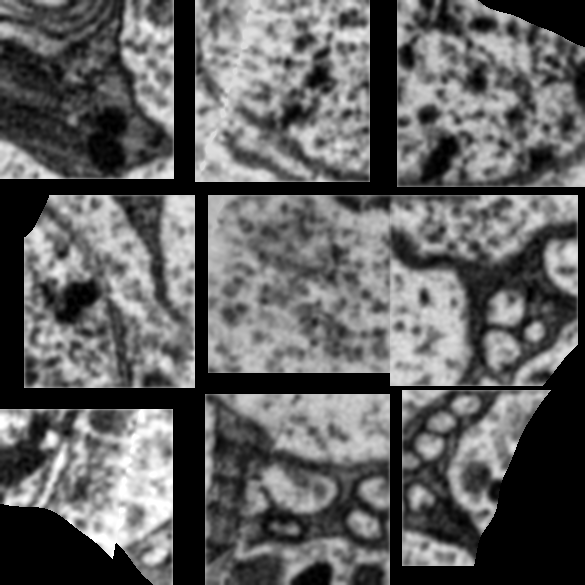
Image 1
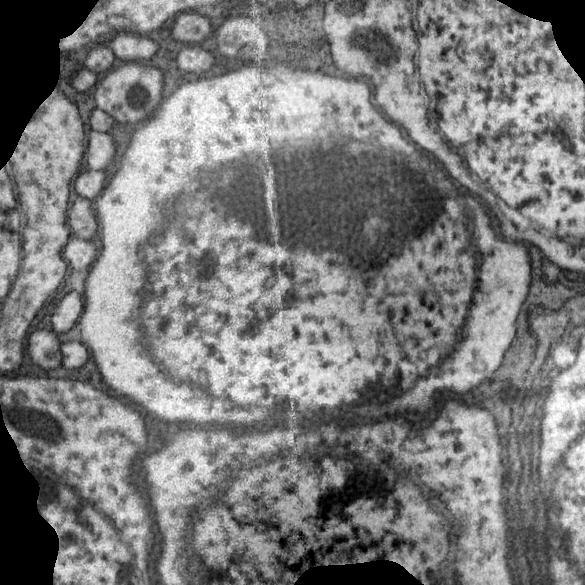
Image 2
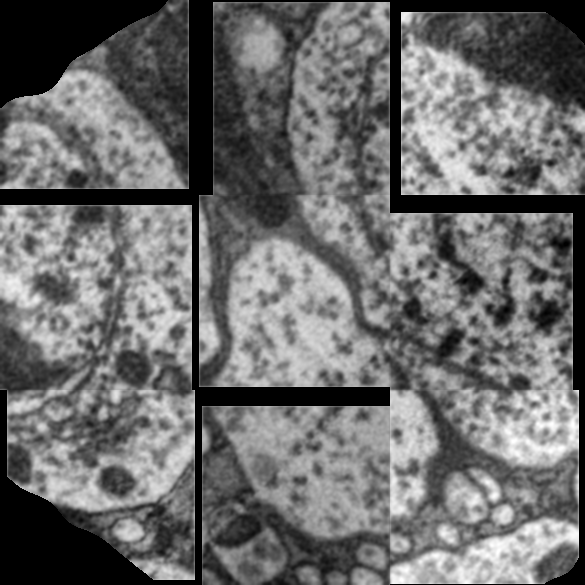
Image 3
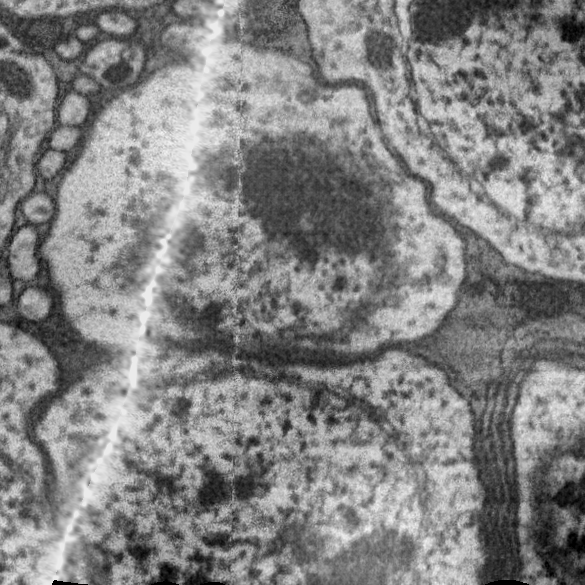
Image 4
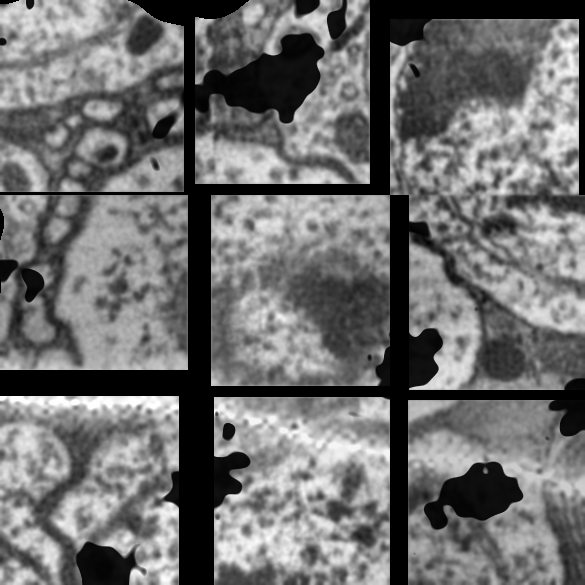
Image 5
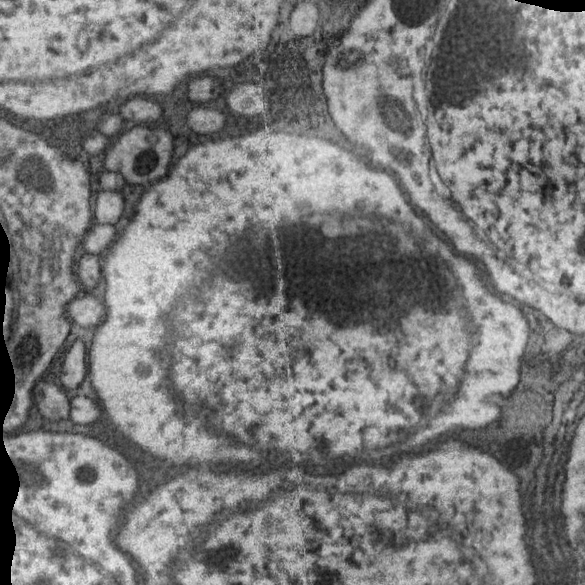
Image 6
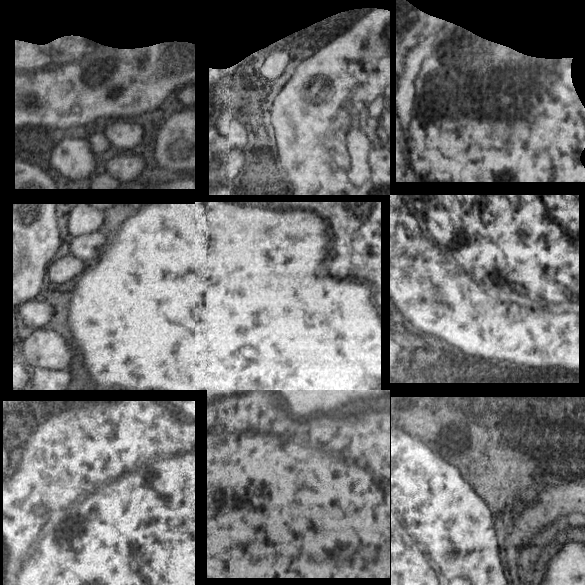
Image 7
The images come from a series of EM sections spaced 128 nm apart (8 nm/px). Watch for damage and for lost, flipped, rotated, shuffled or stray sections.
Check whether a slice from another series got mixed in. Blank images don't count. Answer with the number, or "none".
none

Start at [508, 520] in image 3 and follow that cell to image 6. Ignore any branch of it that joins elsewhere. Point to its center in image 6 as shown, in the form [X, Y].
[52, 402]

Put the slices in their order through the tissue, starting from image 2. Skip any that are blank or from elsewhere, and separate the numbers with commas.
2, 6, 4, 5, 1, 7, 3

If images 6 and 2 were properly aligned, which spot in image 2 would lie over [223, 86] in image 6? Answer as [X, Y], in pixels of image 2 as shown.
[217, 27]

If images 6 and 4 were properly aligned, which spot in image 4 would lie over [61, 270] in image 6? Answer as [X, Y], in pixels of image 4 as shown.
[18, 166]

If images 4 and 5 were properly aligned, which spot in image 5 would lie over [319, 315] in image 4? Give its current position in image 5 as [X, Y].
[353, 407]

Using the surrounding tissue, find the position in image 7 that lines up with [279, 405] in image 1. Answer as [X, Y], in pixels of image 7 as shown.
[216, 223]

